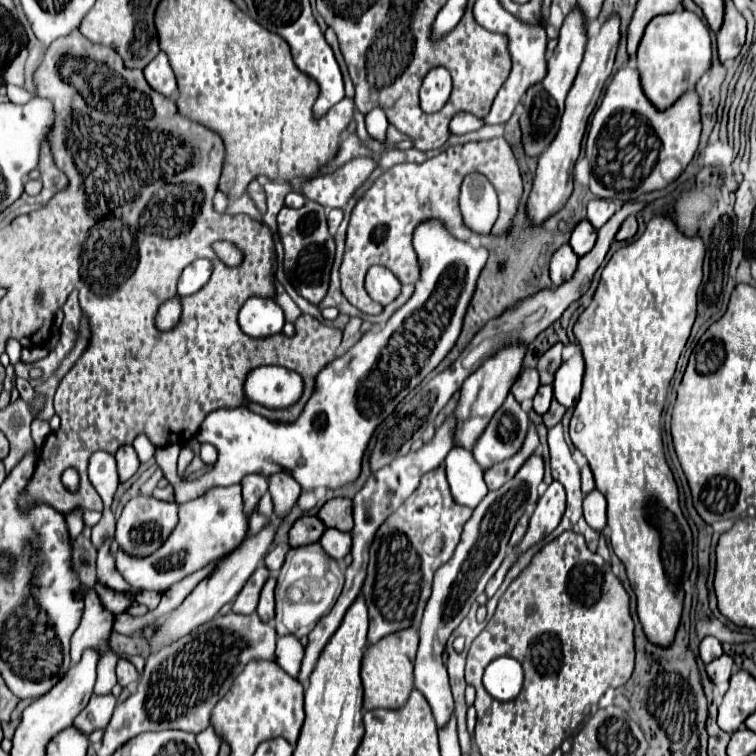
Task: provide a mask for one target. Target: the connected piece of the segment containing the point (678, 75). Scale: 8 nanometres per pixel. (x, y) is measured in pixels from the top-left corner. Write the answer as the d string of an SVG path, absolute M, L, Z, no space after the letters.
M683 9L667 15L659 15L649 21L645 35L637 49L637 69L641 73L641 83L651 103L657 103L659 109L675 103L683 91L693 89L697 79L707 73L711 67L711 39L703 21Z

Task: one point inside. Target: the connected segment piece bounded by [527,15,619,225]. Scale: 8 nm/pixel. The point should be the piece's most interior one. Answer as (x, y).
(553, 183)

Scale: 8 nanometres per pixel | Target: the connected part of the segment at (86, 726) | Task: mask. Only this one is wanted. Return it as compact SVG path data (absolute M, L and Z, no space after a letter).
M91 695L87 707L79 713L79 717L75 719L75 727L79 727L85 735L93 733L95 729L103 729L111 715L113 715L113 707L115 707L115 697L109 695Z

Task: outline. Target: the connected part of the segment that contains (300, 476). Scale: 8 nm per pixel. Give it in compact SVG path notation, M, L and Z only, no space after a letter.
M425 221L417 227L415 233L415 251L421 261L421 277L415 283L415 295L405 303L381 331L369 331L361 337L361 341L351 347L347 353L343 353L335 363L327 365L319 375L315 383L315 393L311 395L309 403L305 405L301 417L287 425L287 423L271 423L261 415L235 409L217 409L207 415L203 421L197 439L203 443L211 443L219 451L219 459L215 467L205 473L199 481L185 481L179 483L177 473L171 473L171 485L175 487L175 501L185 503L199 495L203 495L211 487L229 487L241 483L245 475L263 475L271 477L277 471L287 471L301 489L339 489L343 485L353 483L361 475L361 463L363 455L367 451L367 445L383 421L383 415L391 415L395 411L395 405L401 403L403 397L409 395L411 389L415 389L455 347L455 341L463 327L463 317L467 313L467 307L471 303L471 297L475 293L477 279L481 275L481 269L487 263L489 251L485 247L471 247L467 241L459 241L447 233L447 229L439 221Z

